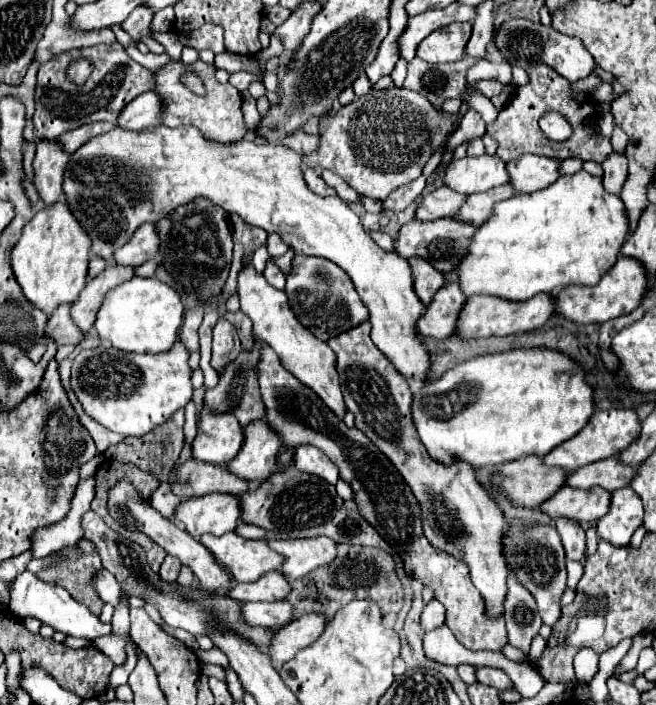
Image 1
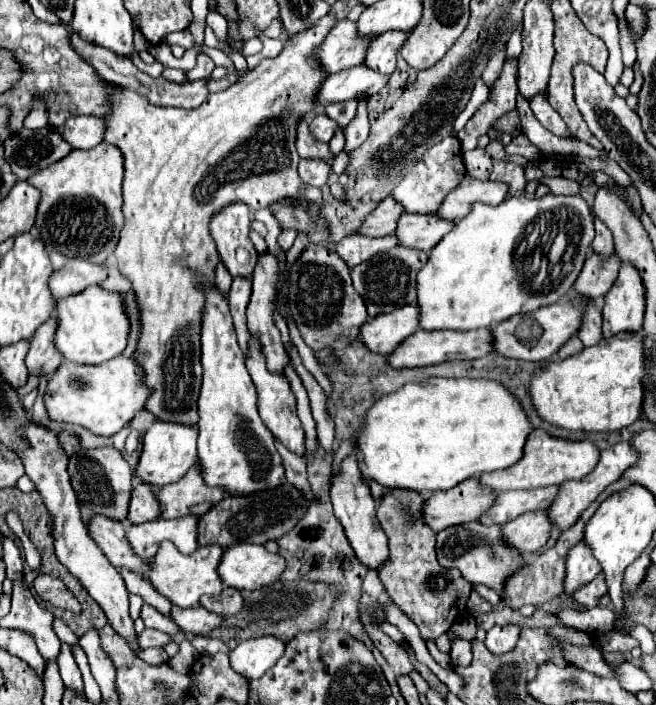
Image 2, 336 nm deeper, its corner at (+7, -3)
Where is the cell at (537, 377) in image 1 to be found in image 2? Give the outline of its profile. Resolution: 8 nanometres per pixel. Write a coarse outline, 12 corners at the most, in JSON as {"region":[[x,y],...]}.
{"region":[[429,378],[377,400],[363,480],[427,496],[521,460],[501,384]]}

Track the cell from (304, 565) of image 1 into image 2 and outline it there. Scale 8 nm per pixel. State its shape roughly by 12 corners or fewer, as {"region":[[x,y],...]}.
{"region":[[257,544],[223,550],[217,574],[225,586],[257,590],[285,570],[279,554]]}

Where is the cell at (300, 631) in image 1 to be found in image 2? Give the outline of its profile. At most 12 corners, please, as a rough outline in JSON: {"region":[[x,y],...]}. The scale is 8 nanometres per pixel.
{"region":[[273,636],[239,642],[229,662],[247,680],[279,660],[285,642]]}

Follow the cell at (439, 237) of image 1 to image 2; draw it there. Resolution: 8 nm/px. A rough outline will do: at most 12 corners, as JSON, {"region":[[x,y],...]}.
{"region":[[393,236],[341,238],[335,252],[349,268],[397,246]]}

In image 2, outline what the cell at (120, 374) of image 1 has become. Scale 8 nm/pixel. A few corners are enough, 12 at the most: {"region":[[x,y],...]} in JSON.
{"region":[[133,358],[65,360],[43,402],[55,422],[113,436],[151,390]]}

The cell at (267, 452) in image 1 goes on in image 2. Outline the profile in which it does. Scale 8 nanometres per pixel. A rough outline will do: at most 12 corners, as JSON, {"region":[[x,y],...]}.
{"region":[[197,466],[155,494],[167,520],[201,516],[223,500]]}

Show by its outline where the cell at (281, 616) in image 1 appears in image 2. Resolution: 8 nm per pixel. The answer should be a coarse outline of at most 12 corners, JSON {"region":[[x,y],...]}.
{"region":[[171,608],[171,622],[185,634],[205,634],[221,616],[195,608]]}

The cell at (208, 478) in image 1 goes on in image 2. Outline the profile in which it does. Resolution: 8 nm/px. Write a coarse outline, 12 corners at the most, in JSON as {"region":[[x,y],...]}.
{"region":[[133,480],[129,522],[159,518],[153,486]]}

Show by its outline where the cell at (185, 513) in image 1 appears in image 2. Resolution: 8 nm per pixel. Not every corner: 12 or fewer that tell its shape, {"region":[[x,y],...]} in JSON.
{"region":[[197,516],[131,524],[127,540],[151,560],[163,540],[181,554],[197,544]]}

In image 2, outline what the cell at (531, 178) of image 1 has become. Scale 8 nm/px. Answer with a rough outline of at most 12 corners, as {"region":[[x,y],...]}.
{"region":[[491,180],[463,182],[445,196],[439,218],[455,222],[483,202],[497,206],[507,184]]}

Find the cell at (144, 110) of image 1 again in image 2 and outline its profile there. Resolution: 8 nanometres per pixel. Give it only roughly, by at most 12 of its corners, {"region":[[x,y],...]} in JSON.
{"region":[[97,116],[69,118],[61,128],[73,148],[95,148],[105,136]]}

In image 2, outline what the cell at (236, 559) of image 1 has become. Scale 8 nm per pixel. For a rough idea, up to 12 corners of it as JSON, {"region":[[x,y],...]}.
{"region":[[163,542],[147,580],[161,596],[191,608],[221,594],[221,546],[185,556]]}

